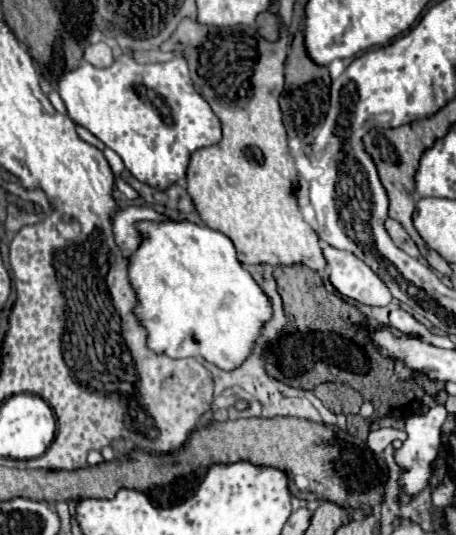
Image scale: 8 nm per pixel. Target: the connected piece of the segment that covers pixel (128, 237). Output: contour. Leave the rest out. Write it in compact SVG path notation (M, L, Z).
M126 206L124 210L120 210L114 216L114 236L116 236L116 244L120 246L120 250L130 256L132 252L136 252L136 248L140 248L142 244L142 236L136 228L138 222L142 220L150 220L150 222L166 222L166 220L174 220L168 218L160 212L156 212L150 206Z

